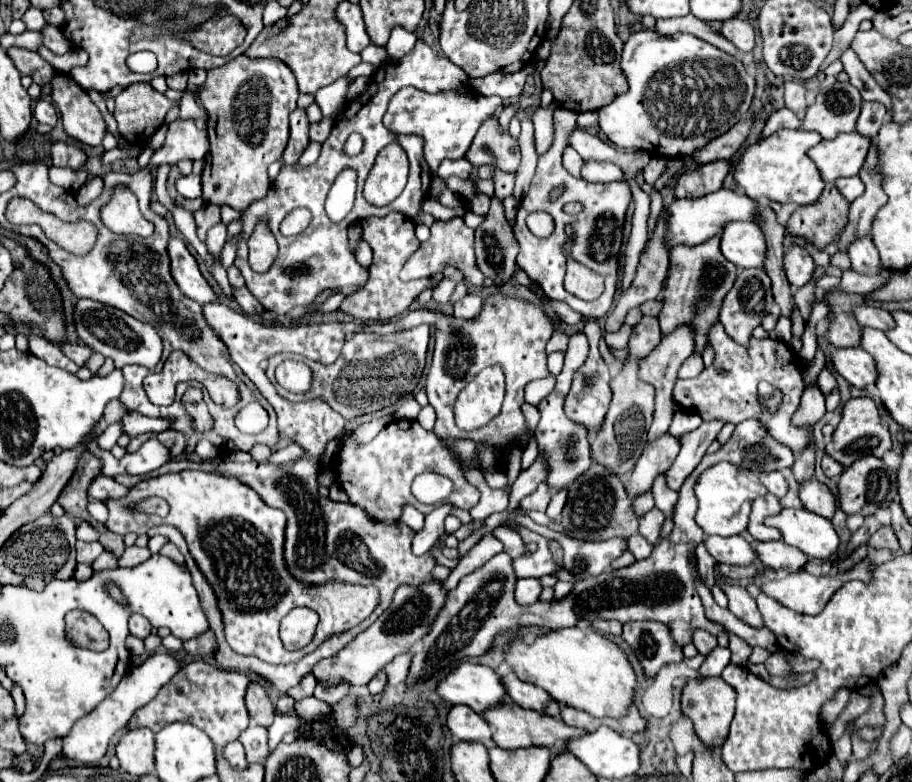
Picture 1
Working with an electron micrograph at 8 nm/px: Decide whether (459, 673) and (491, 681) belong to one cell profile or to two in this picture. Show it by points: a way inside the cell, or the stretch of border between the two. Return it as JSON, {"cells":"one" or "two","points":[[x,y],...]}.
{"cells":"one","points":[[474,687]]}

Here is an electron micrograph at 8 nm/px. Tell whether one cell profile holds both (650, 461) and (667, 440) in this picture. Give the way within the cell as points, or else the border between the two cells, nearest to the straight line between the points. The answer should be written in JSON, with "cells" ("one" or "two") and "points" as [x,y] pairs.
{"cells":"one","points":[[655,450]]}

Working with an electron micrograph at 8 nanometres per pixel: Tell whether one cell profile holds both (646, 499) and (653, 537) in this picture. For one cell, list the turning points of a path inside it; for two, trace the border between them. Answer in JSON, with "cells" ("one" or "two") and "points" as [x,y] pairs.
{"cells":"two","points":[[639,519],[645,516],[647,512],[650,512],[654,507]]}

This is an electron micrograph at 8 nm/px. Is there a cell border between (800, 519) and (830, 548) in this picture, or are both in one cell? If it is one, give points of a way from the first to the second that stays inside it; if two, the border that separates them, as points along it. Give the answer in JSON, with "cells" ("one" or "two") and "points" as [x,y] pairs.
{"cells":"one","points":[[830,541]]}

